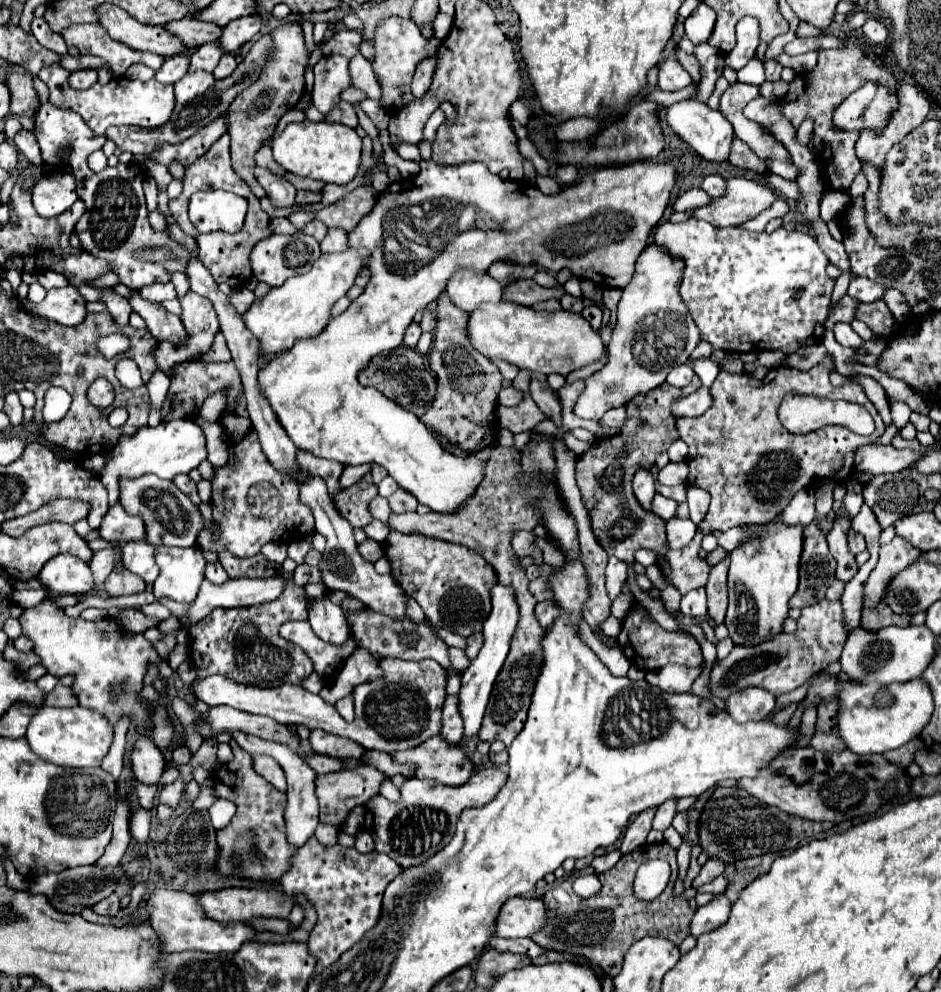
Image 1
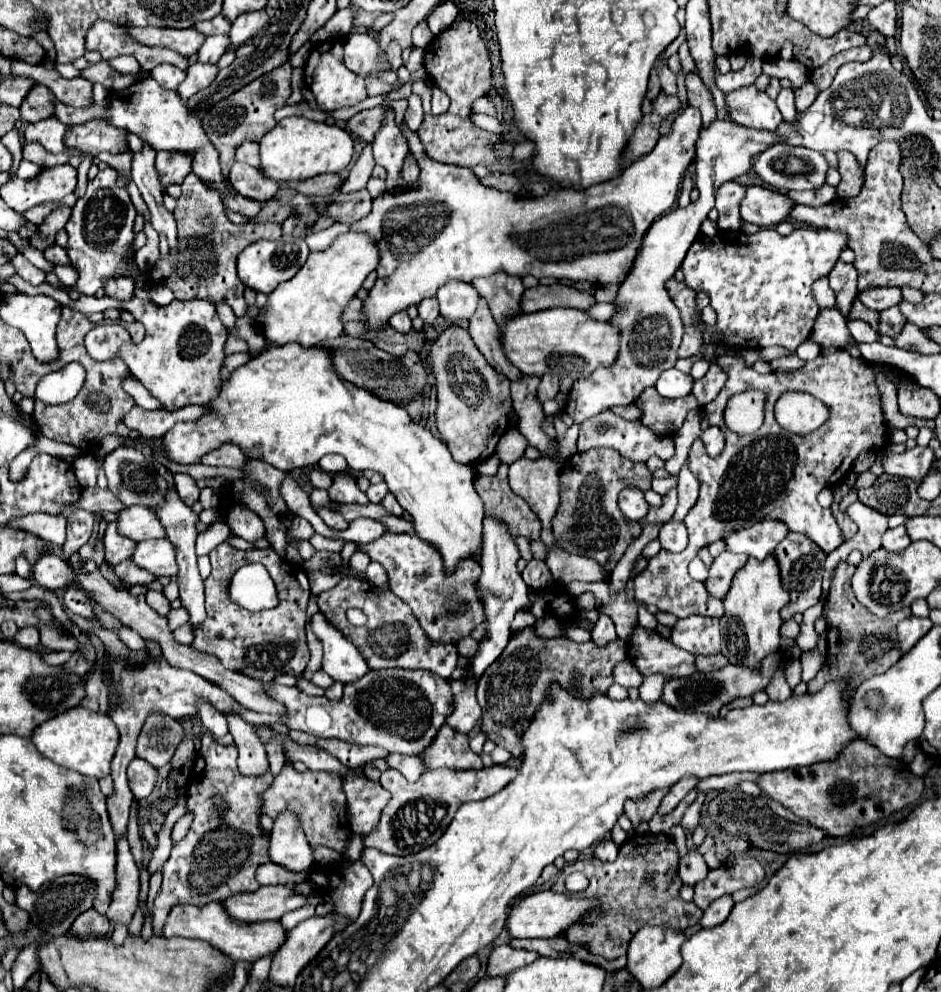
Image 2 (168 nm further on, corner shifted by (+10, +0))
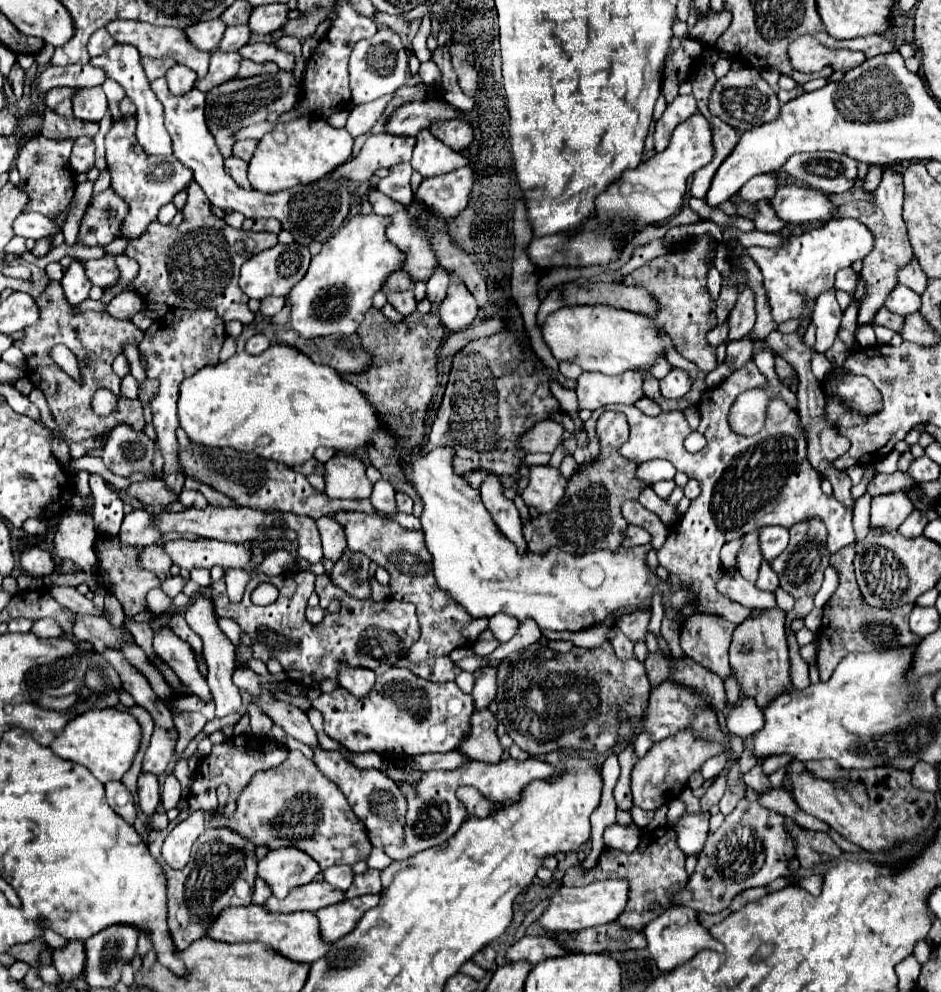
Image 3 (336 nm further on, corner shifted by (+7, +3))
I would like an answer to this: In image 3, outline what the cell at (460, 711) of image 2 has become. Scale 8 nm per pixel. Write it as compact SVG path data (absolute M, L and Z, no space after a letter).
M489 666L483 670L475 672L475 688L473 688L473 698L475 698L475 708L485 708L495 700L497 694L497 668Z

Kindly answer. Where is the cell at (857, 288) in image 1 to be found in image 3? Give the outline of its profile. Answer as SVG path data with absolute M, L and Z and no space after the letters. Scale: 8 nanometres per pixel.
M899 284L899 286L889 294L885 306L887 306L891 312L901 314L901 316L905 316L905 314L915 314L915 312L919 312L919 308L921 308L921 296L915 294L913 290L909 290L907 286L901 286L901 284Z

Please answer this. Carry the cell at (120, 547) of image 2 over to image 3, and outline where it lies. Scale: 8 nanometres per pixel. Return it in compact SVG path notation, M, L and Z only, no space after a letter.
M131 510L125 514L125 520L119 530L119 538L125 546L151 546L159 540L157 528L153 526L153 512L147 510Z

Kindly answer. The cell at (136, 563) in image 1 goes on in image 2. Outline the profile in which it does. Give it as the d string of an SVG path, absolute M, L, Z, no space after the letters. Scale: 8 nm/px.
M146 539L136 543L134 553L130 557L138 567L146 569L148 573L160 575L176 575L178 565L174 559L174 549L168 539Z

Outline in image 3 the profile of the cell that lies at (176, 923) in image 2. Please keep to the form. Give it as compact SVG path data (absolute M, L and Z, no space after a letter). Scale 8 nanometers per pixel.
M239 906L239 908L225 908L221 916L211 924L209 936L219 942L265 942L281 952L285 958L295 962L315 962L329 952L331 944L321 942L321 930L317 916L313 912L289 912L289 914L275 914L265 910L263 906Z

